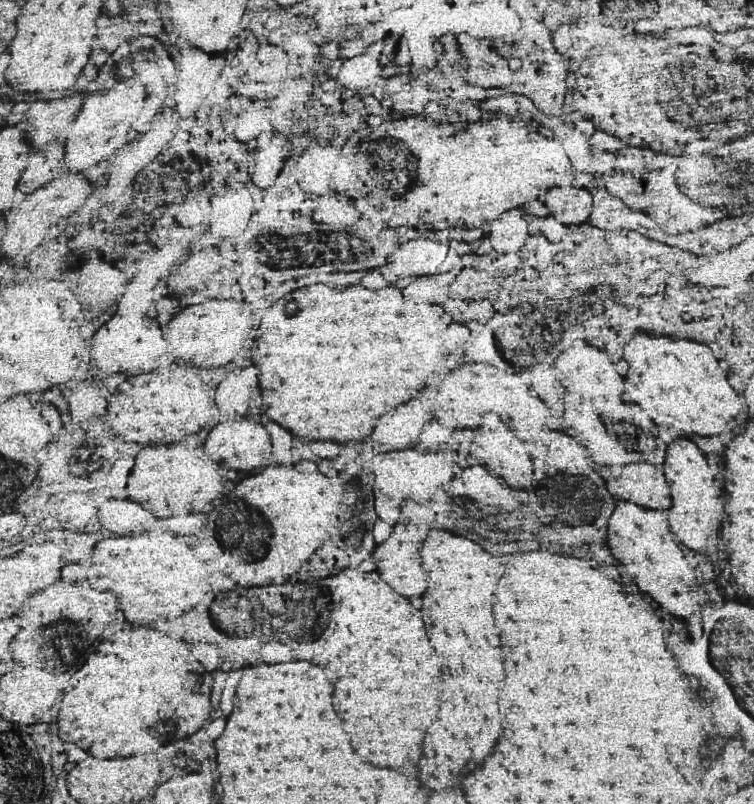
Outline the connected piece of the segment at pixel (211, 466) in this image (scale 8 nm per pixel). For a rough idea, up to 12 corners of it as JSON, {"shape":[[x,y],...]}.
{"shape":[[181,446],[135,460],[127,496],[167,520],[221,494],[216,463]]}

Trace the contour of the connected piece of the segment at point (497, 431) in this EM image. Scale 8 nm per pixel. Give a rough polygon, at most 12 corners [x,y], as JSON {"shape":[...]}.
{"shape":[[487,416],[471,456],[511,490],[533,480],[529,448]]}

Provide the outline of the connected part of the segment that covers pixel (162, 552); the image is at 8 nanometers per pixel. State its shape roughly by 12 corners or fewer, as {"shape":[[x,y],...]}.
{"shape":[[177,536],[101,540],[97,590],[153,624],[201,606],[209,570]]}

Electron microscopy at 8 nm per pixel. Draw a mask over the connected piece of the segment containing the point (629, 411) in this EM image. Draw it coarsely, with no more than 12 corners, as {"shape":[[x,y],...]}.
{"shape":[[603,352],[555,362],[567,424],[601,468],[665,464],[659,428],[625,402]]}

